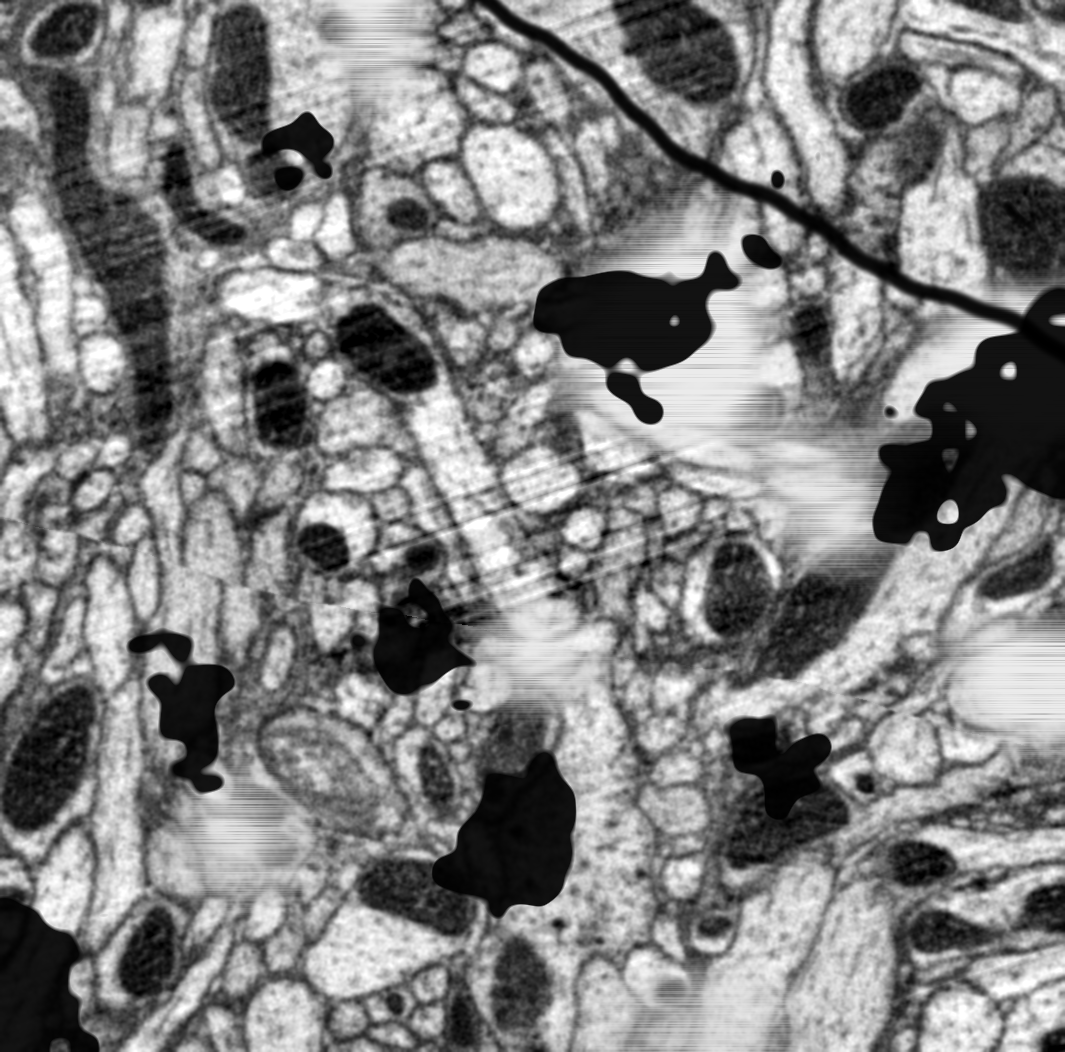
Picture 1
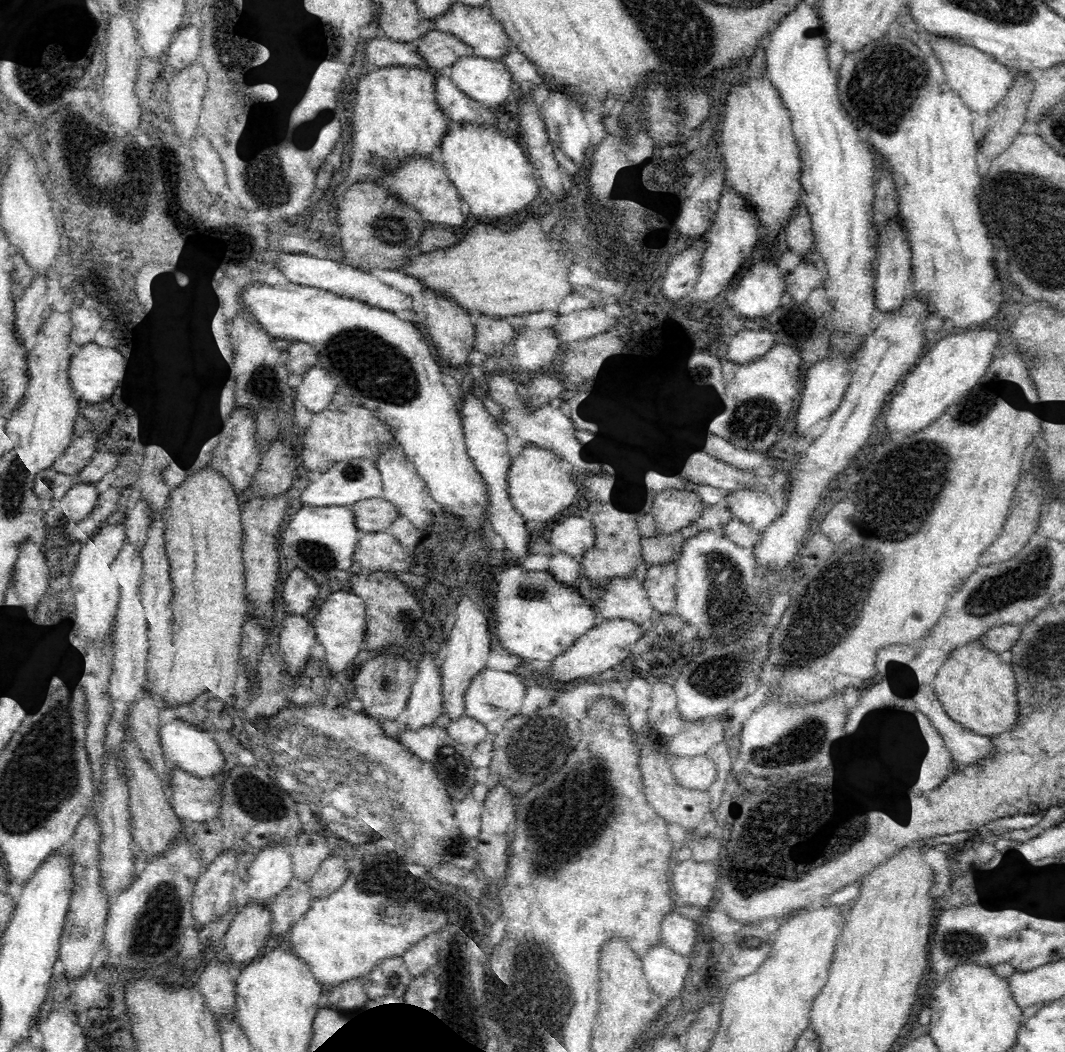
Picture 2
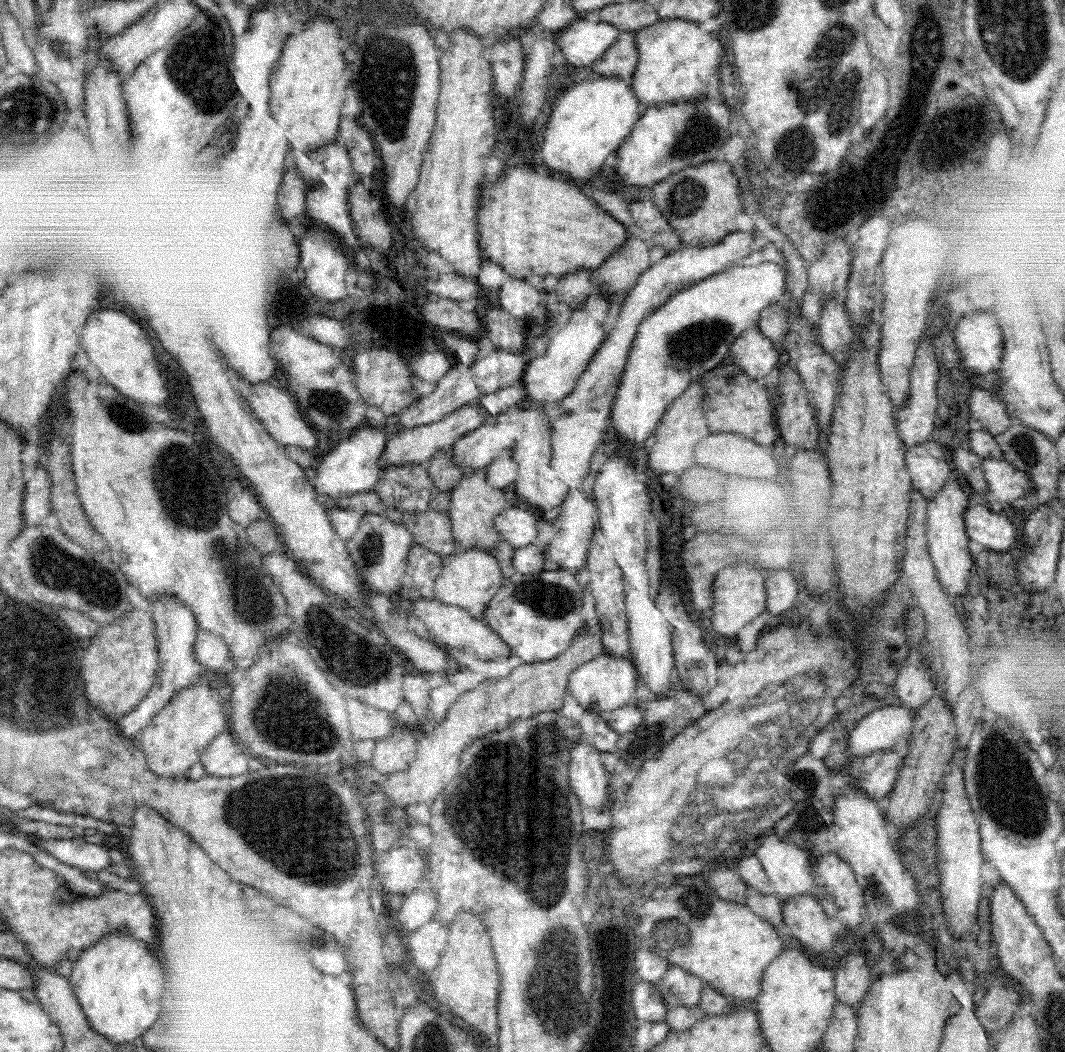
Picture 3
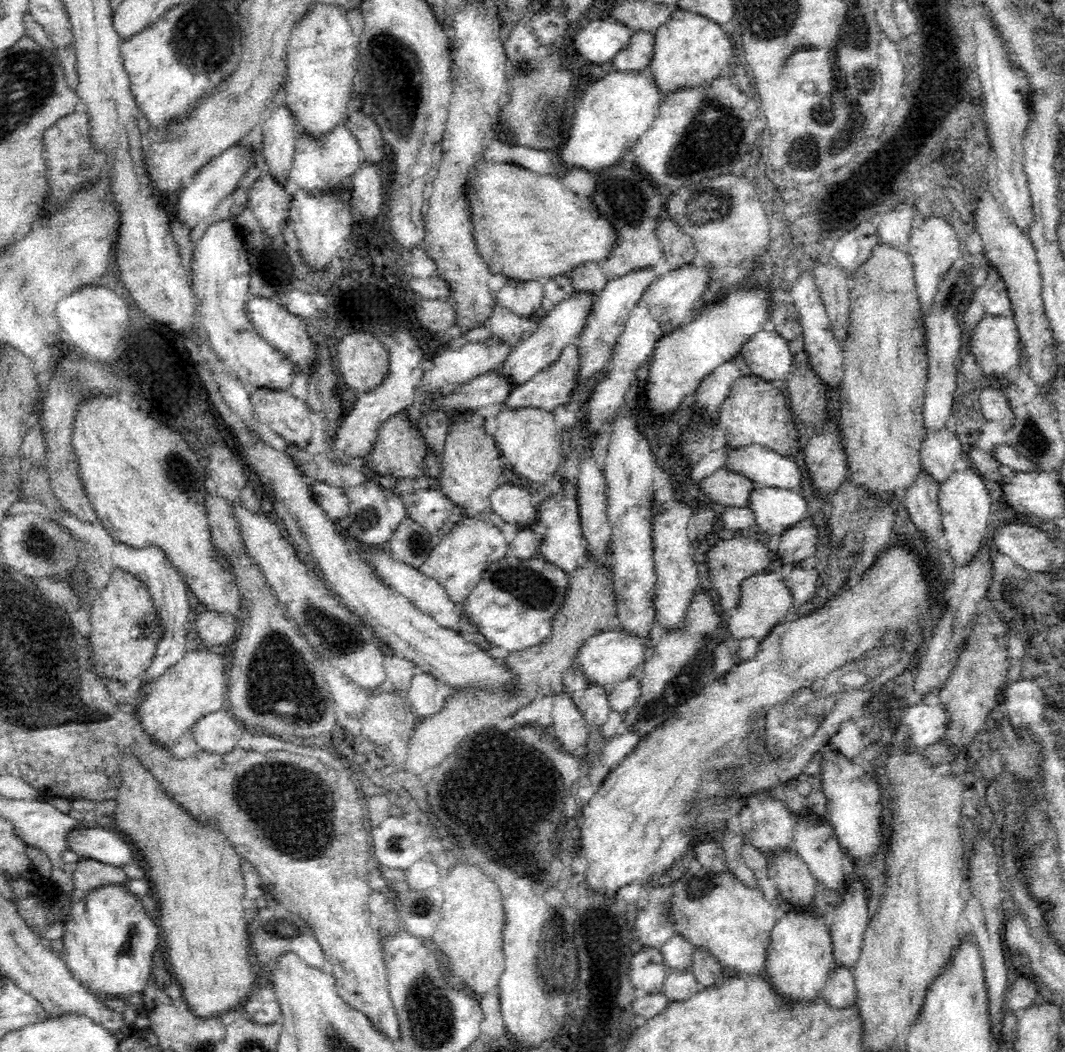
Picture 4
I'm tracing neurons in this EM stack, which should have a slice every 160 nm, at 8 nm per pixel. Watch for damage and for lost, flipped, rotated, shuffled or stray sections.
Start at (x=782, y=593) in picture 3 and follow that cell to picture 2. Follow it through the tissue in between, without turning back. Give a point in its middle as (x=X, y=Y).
(x=295, y=638)

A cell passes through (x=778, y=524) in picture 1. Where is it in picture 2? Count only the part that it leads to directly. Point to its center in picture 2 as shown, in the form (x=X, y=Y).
(x=756, y=507)

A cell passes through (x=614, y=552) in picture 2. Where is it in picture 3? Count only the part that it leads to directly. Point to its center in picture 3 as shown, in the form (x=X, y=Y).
(x=475, y=504)

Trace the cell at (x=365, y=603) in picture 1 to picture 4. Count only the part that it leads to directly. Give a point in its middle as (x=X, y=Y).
(x=766, y=599)

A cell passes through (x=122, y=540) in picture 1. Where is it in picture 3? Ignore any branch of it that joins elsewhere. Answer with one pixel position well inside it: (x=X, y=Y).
(x=996, y=533)

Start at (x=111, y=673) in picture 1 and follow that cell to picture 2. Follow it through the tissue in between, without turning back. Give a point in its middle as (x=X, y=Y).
(x=95, y=582)

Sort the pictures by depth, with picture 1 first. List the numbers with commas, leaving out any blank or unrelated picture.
1, 2, 3, 4

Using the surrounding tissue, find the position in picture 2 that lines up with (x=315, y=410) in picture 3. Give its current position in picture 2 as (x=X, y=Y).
(x=770, y=411)

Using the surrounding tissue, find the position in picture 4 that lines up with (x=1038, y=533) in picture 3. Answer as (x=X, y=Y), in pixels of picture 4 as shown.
(x=1048, y=545)

